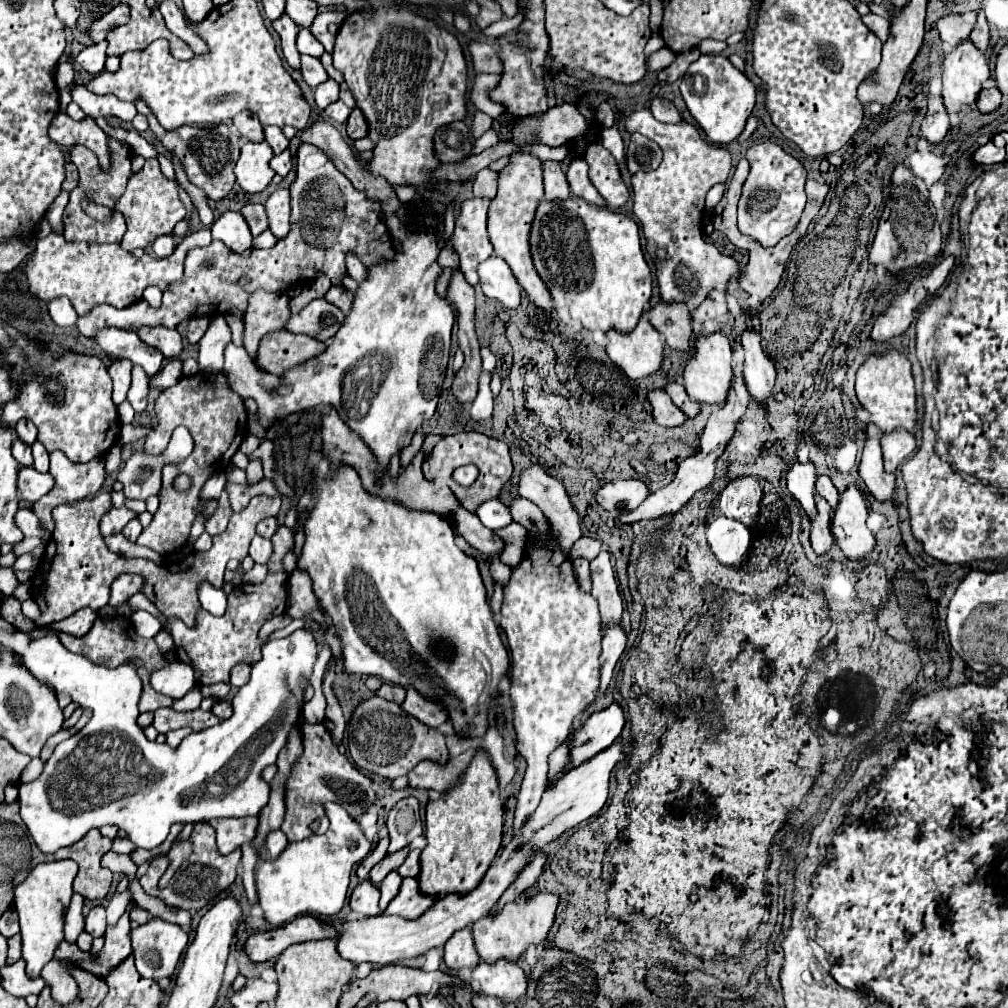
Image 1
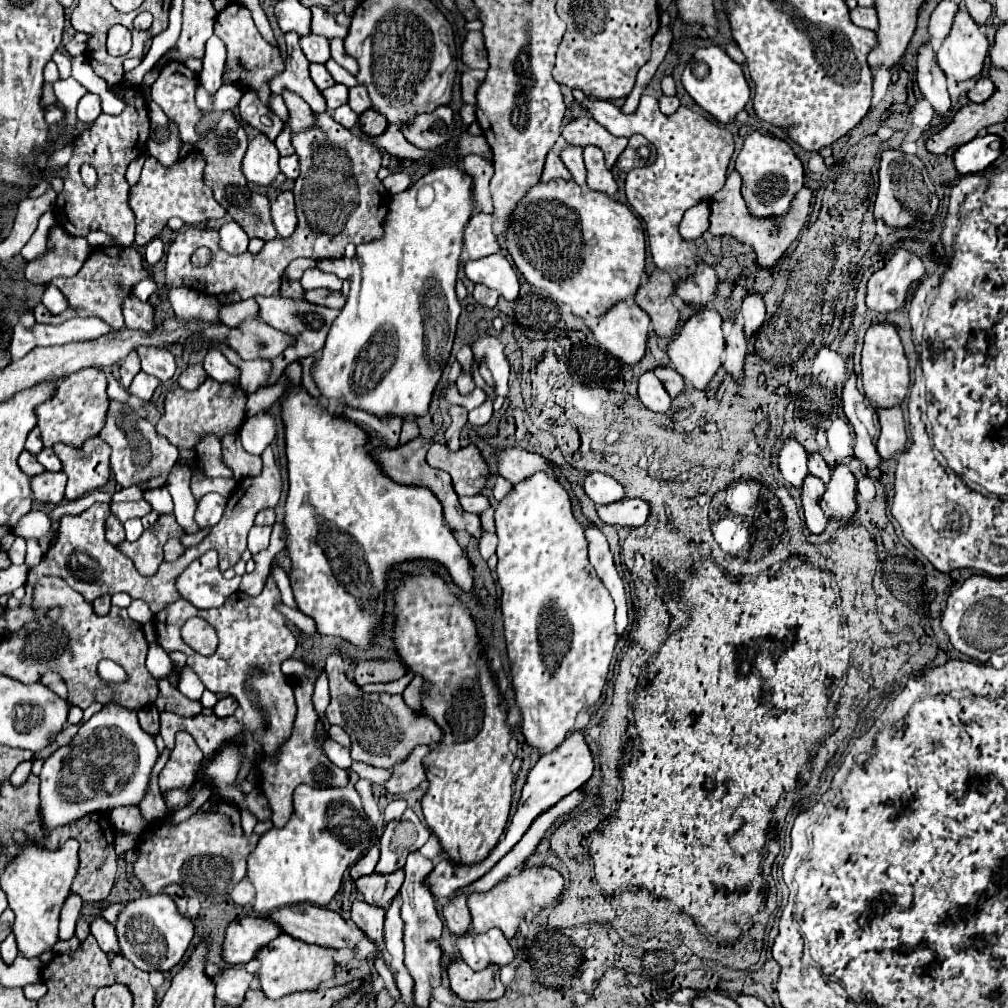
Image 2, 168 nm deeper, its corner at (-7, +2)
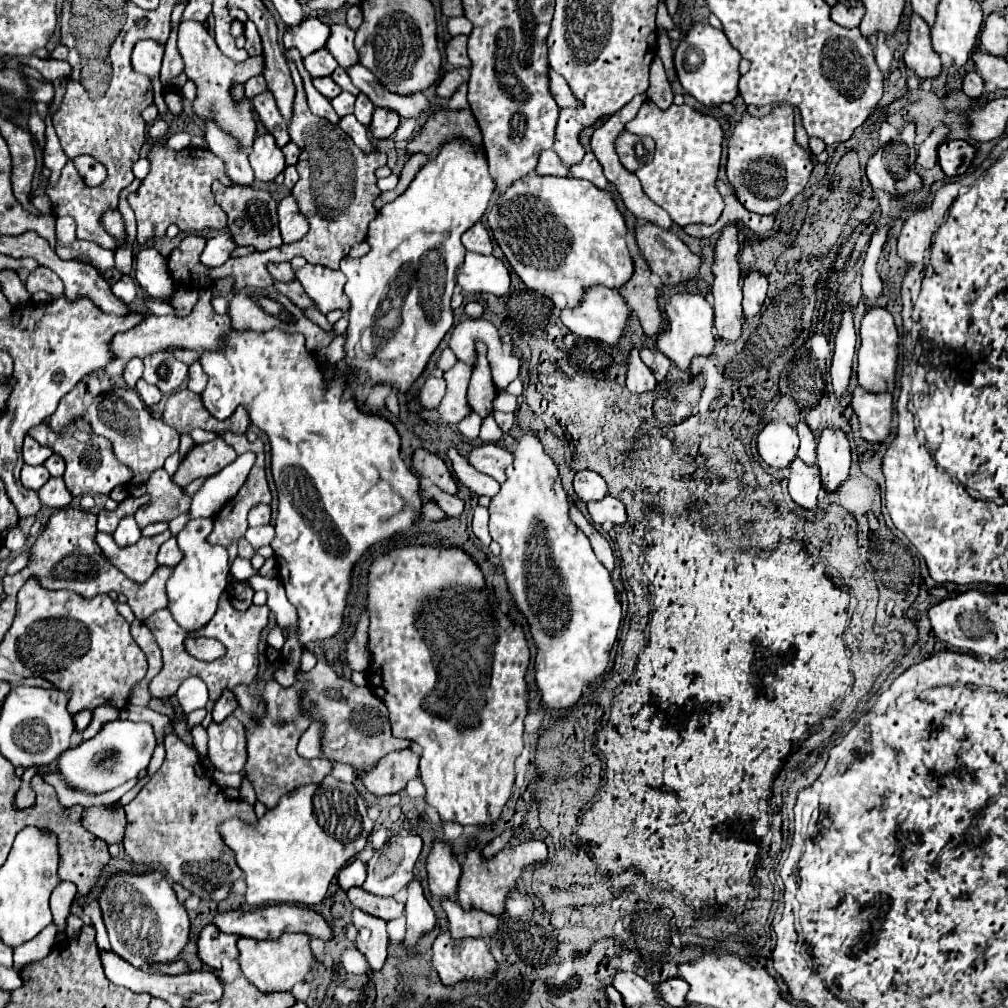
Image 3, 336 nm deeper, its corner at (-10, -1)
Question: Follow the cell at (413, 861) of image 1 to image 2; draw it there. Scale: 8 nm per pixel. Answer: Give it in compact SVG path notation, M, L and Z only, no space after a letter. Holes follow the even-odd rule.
M411 853L407 857L407 863L403 867L405 871L405 883L399 891L401 897L401 919L403 919L403 943L405 943L405 967L409 969L413 981L415 981L415 995L417 995L417 1003L425 1005L425 1001L429 1001L431 993L431 985L429 979L441 979L441 971L443 971L443 961L441 961L441 949L439 949L439 937L441 937L441 919L437 915L435 903L433 903L433 895L427 887L427 875L433 871L433 863L423 857L421 853Z

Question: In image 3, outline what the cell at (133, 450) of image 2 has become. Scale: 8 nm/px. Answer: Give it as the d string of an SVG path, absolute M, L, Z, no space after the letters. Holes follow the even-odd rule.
M110 390L96 398L88 410L86 410L86 420L92 426L92 430L98 436L104 436L112 442L114 446L114 456L122 464L126 464L132 470L132 486L140 486L148 482L148 476L154 470L160 470L164 466L164 460L178 450L180 434L162 424L160 418L154 418L146 406L142 404L140 396L134 390Z

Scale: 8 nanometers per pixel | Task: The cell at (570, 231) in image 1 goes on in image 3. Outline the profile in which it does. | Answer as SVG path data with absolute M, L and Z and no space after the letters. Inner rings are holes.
M530 174L514 182L502 196L498 196L498 204L490 210L488 226L520 280L528 288L546 296L562 294L568 306L580 304L584 288L602 284L606 288L618 290L632 278L634 260L626 244L628 228L624 214L618 210L614 198L606 190L592 186L588 180Z

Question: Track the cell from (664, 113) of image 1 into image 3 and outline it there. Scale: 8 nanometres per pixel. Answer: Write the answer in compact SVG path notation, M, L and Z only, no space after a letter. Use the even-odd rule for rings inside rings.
M656 56L654 62L652 62L652 66L650 66L650 88L646 90L646 94L662 110L666 110L666 108L672 106L672 90L670 90L668 74L664 70L664 64L662 64L660 56Z

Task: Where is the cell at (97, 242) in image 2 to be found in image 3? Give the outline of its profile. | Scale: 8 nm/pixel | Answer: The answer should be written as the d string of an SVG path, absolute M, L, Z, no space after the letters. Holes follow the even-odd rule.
M70 216L56 219L56 238L58 244L68 244L76 239L75 221Z

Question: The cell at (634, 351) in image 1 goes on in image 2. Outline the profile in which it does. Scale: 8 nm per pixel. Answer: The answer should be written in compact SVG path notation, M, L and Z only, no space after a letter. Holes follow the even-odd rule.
M625 299L605 311L589 329L599 343L611 343L611 355L633 365L645 355L651 321L635 301Z

